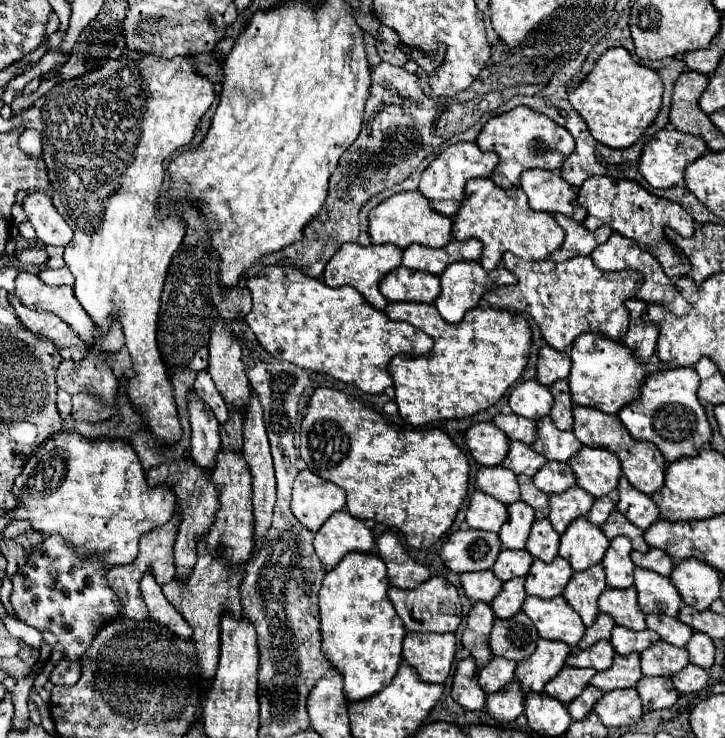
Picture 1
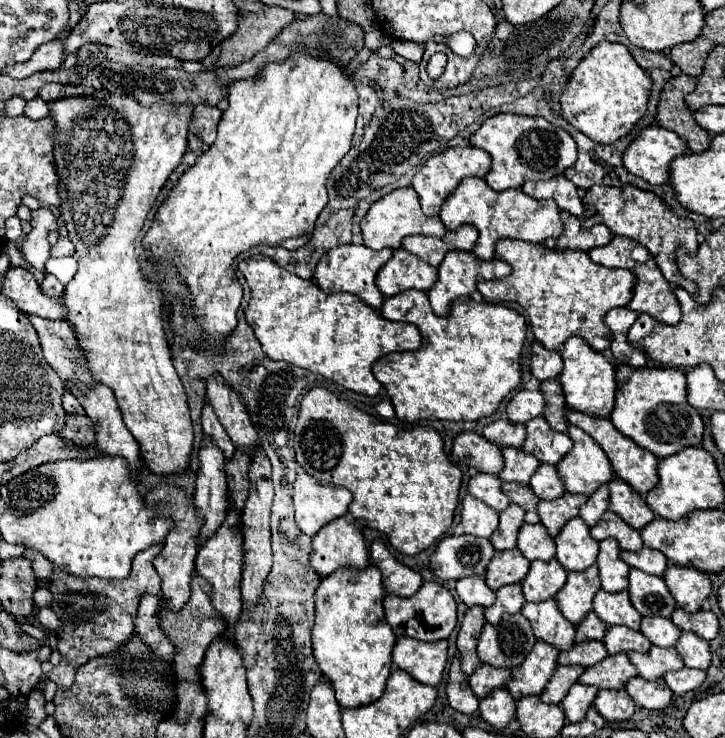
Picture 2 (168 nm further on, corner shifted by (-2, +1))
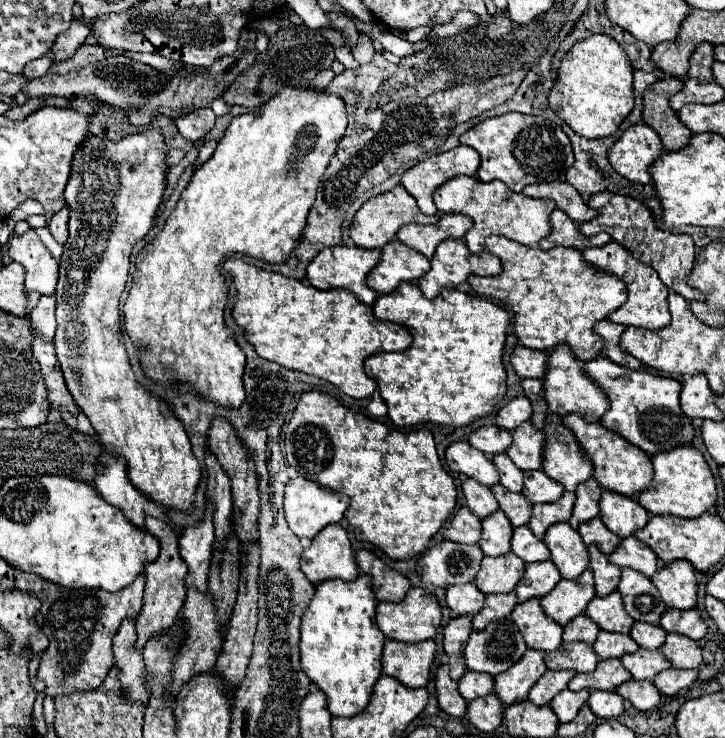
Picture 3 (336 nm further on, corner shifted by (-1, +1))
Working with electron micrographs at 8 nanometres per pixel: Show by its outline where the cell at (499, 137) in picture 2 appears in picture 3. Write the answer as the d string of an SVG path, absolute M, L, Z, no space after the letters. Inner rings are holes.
M509 112L497 118L487 118L467 130L459 140L481 154L481 166L477 170L481 182L501 180L515 192L521 192L527 184L565 180L567 168L573 166L569 138L557 124L551 124L543 116Z

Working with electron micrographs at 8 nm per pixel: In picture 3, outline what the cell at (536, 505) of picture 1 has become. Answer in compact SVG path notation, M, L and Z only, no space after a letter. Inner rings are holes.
M495 484L491 488L491 492L499 502L499 510L505 512L505 516L509 518L509 522L513 526L525 526L529 522L529 518L531 518L531 502L527 502L523 494L507 492L501 484Z

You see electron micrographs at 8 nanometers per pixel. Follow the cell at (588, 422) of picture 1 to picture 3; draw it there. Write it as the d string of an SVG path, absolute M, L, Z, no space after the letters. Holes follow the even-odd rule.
M569 414L563 418L563 424L573 432L577 442L581 444L581 450L591 458L593 464L593 478L599 482L603 490L611 490L623 496L637 496L641 490L645 490L653 480L653 464L651 458L639 450L635 444L629 444L619 434L603 428L599 422L585 422L579 414Z

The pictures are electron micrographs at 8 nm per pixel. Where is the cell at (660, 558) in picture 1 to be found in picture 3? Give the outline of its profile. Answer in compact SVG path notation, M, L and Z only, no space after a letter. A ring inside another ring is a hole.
M635 536L623 538L619 542L619 548L615 548L615 552L609 556L609 562L619 568L633 568L637 572L643 572L649 578L657 572L655 552Z

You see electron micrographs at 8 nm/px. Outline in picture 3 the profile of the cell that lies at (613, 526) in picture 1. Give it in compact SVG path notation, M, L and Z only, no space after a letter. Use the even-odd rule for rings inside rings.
M593 518L589 522L583 522L583 524L579 524L577 530L587 546L597 544L601 548L601 552L607 556L619 546L619 538L601 522L601 518Z

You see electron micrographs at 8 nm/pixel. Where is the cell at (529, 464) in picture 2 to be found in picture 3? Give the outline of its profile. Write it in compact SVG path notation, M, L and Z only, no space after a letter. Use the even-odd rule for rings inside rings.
M495 454L493 464L499 470L501 484L511 492L521 492L521 488L523 488L523 472L511 462L511 458L507 454Z

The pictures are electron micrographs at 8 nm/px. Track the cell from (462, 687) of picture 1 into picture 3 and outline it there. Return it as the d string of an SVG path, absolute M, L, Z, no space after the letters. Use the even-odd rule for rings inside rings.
M441 664L435 670L435 690L437 690L437 702L439 708L455 718L463 718L467 712L467 702L463 696L459 696L457 682L449 678L449 666Z

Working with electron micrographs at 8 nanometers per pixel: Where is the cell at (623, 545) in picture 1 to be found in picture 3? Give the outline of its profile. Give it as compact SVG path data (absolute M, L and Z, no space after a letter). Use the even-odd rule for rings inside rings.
M595 544L589 546L587 550L589 550L589 570L593 572L595 578L595 592L597 596L609 596L619 584L621 570L613 566Z

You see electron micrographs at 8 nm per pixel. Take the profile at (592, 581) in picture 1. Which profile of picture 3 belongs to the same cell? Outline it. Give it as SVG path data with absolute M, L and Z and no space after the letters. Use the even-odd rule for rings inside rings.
M585 570L577 580L559 580L557 586L541 598L541 608L551 620L565 626L575 616L585 612L585 606L595 596L591 570Z

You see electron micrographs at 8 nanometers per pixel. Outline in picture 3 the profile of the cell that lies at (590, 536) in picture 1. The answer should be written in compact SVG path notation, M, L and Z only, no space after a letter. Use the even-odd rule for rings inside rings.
M567 522L553 524L543 542L551 552L551 562L557 566L561 578L577 578L589 566L587 546L583 544L577 530L573 530Z

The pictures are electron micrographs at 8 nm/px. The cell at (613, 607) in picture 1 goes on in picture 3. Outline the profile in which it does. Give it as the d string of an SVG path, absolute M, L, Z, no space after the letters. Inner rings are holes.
M611 592L607 598L599 598L595 596L589 604L585 614L597 622L597 626L601 630L607 632L619 632L619 634L629 634L631 626L633 626L633 618L625 612L623 602L619 592Z

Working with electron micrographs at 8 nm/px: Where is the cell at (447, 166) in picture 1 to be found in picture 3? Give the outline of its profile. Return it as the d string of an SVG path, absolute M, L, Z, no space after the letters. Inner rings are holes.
M457 146L453 150L447 150L443 154L435 154L431 158L425 158L417 162L413 168L409 168L401 184L403 188L417 200L423 214L437 214L433 192L447 180L467 174L475 176L479 168L479 154L469 146Z

